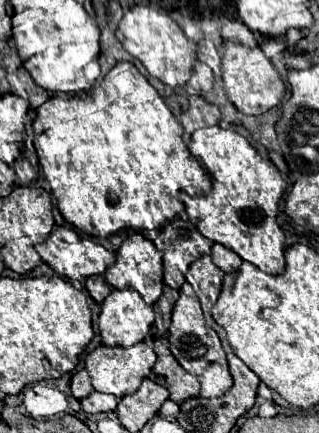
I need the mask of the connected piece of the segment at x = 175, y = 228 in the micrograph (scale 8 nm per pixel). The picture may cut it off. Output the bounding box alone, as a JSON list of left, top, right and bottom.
[156,218,212,290]

